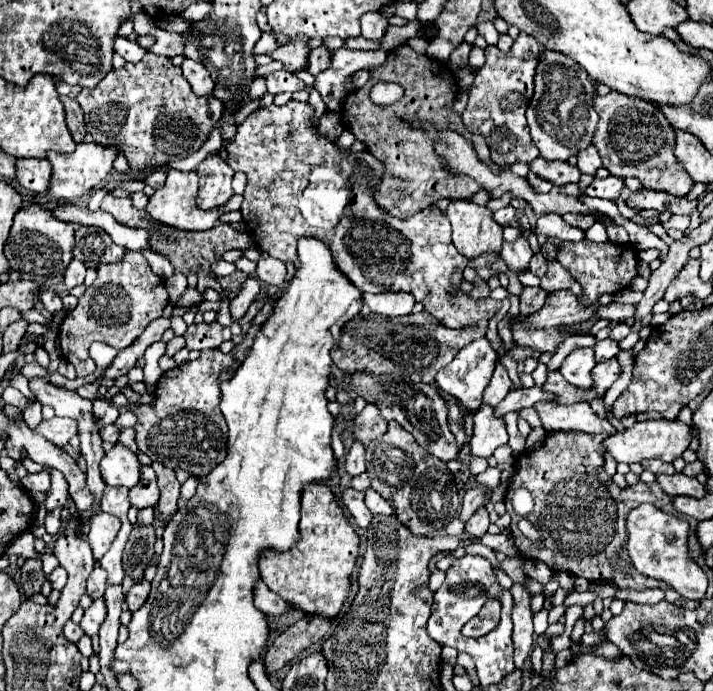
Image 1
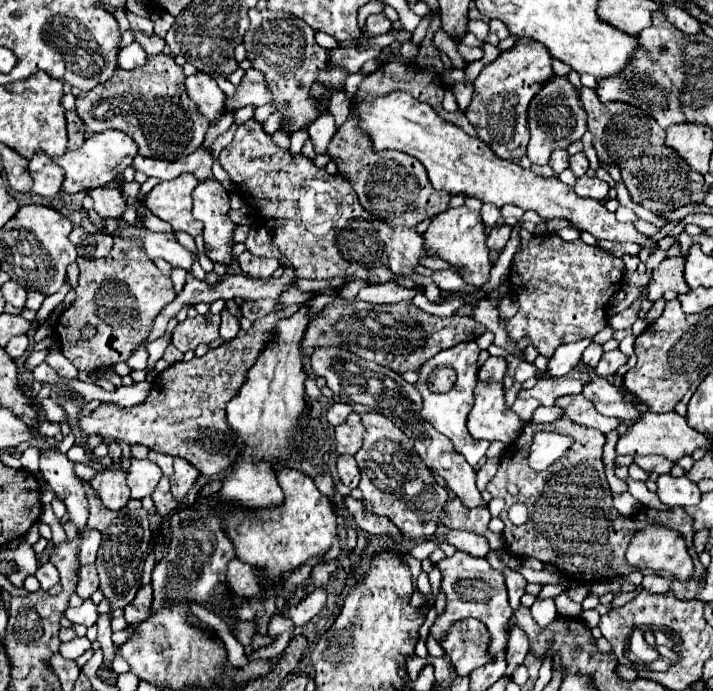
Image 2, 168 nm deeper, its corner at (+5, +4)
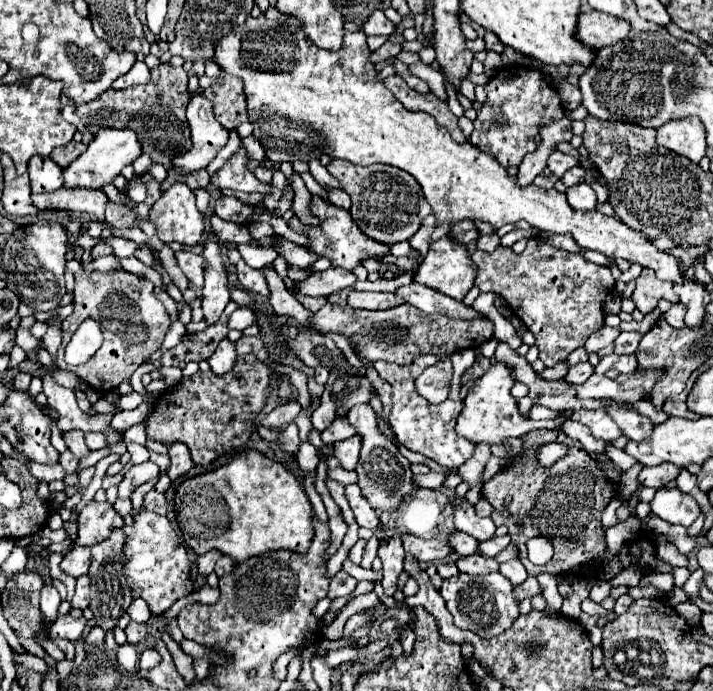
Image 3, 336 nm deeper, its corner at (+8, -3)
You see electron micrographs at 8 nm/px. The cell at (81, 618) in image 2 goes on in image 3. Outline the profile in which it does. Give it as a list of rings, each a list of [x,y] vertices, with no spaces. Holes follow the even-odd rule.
[[[70,614],[58,616],[58,620],[50,626],[50,636],[52,638],[60,636],[60,638],[66,638],[66,640],[74,642],[74,640],[78,640],[82,636],[86,624],[88,624],[88,620],[84,616],[80,616],[80,618],[74,618]]]

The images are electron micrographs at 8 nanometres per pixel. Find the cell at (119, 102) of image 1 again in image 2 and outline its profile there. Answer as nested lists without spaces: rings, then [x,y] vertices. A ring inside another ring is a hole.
[[[149,55],[145,67],[133,71],[117,69],[117,75],[95,87],[93,91],[77,95],[77,115],[91,133],[119,129],[135,139],[139,155],[177,161],[191,155],[201,147],[209,121],[197,111],[197,105],[185,91],[183,67],[179,67],[171,55]]]

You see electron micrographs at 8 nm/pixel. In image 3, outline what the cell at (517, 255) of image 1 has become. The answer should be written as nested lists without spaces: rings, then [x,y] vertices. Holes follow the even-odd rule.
[[[494,232],[494,234],[490,234],[490,236],[480,236],[478,238],[478,248],[480,250],[484,250],[484,252],[492,252],[492,250],[496,250],[500,246],[500,236]]]

